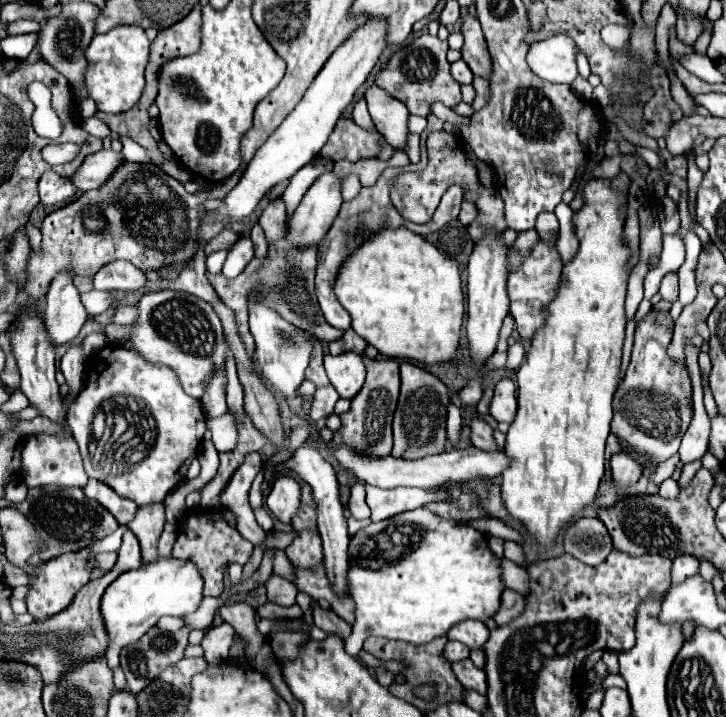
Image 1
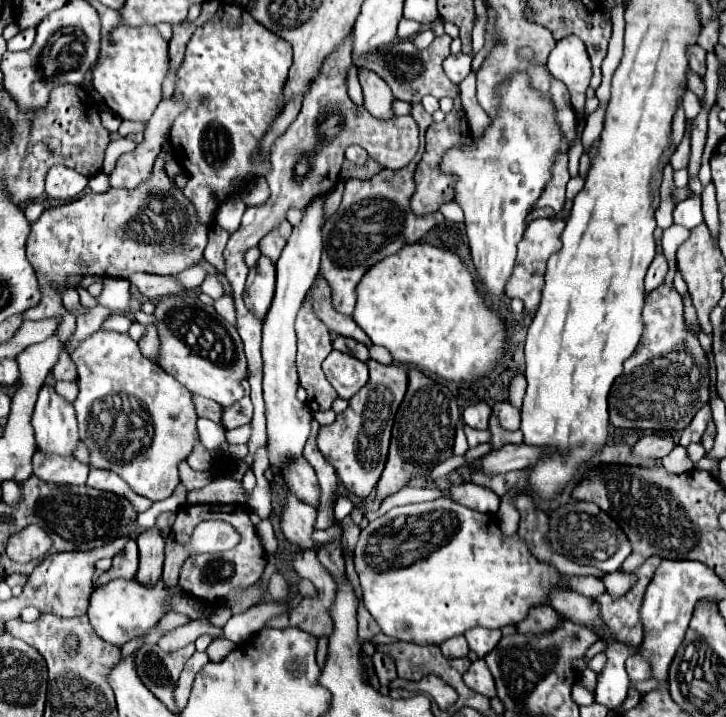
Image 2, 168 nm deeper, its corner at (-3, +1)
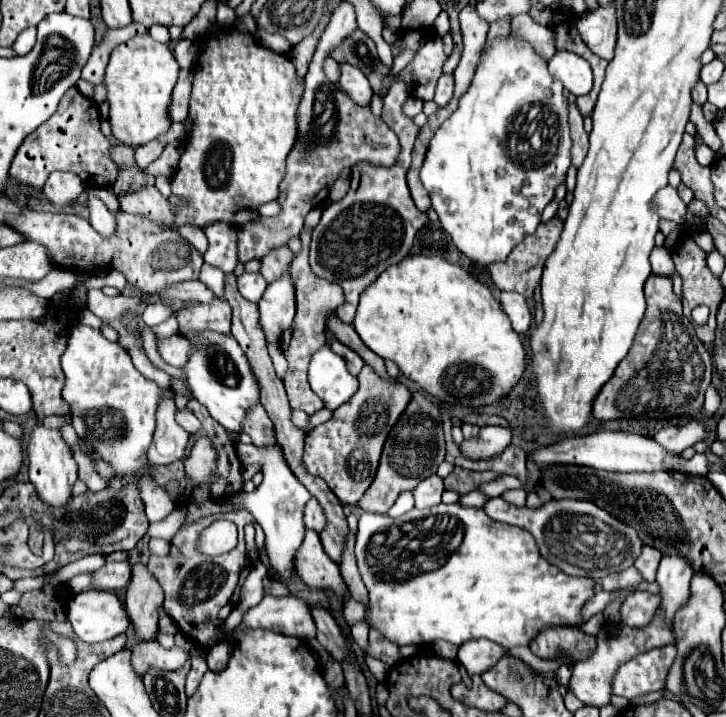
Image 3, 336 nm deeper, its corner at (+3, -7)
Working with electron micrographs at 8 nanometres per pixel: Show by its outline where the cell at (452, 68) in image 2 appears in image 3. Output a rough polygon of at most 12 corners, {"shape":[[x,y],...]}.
{"shape":[[441,75],[433,101],[445,107],[453,97],[453,75]]}

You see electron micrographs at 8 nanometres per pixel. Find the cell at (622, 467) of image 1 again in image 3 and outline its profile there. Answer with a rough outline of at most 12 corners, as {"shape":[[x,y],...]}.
{"shape":[[691,419],[661,429],[653,439],[673,453],[707,437],[707,425]]}

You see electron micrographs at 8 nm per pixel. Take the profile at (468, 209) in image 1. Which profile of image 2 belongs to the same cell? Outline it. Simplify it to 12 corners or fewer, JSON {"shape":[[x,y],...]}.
{"shape":[[454,202],[444,203],[439,211],[446,220],[463,223],[462,209]]}

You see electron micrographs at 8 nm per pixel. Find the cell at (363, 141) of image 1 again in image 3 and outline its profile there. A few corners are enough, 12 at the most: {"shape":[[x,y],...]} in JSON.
{"shape":[[357,27],[321,35],[281,181],[281,213],[237,229],[239,261],[289,245],[357,161],[393,165],[397,135],[323,75]]}

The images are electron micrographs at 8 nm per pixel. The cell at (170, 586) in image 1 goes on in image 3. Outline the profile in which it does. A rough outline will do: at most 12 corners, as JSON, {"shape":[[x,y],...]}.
{"shape":[[89,589],[67,601],[67,619],[85,643],[127,631],[111,591]]}

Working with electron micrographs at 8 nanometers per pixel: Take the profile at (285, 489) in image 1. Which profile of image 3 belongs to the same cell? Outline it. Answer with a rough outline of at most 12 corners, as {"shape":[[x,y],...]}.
{"shape":[[305,531],[295,571],[313,589],[347,601],[339,567]]}

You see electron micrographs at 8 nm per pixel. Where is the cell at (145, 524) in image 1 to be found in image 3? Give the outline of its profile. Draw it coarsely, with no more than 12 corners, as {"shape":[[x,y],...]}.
{"shape":[[133,565],[125,609],[141,641],[157,635],[163,589],[145,565]]}

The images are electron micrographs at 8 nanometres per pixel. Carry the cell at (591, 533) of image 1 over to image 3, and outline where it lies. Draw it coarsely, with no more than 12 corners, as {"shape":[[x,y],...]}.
{"shape":[[591,501],[483,509],[535,537],[567,575],[625,571],[639,533]]}

